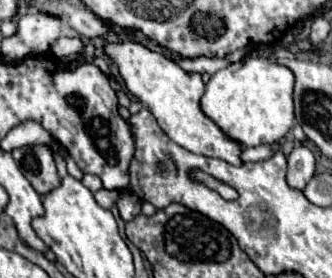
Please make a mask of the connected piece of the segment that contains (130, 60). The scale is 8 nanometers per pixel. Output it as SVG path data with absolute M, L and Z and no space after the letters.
M123 40L121 44L109 44L109 46L105 46L105 52L119 66L121 80L125 82L127 92L131 92L143 104L147 104L147 108L159 122L161 130L171 140L175 140L179 146L183 146L195 154L215 156L215 158L221 158L229 164L233 164L233 166L243 164L243 160L241 160L243 144L227 138L221 132L221 128L211 118L207 118L203 114L203 110L199 106L199 100L205 92L201 74L189 76L173 60L165 58L159 52L151 52L149 48L145 48L137 42L131 42L131 40Z

